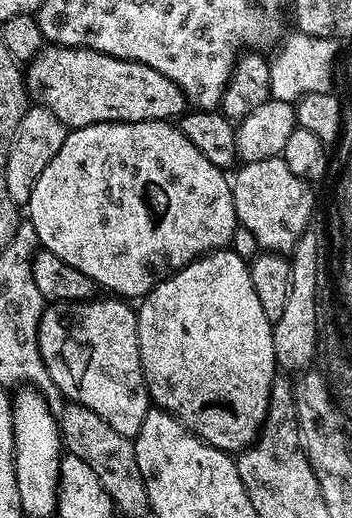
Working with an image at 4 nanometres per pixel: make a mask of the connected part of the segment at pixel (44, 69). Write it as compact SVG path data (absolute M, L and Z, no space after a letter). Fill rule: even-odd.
M53 44L47 45L41 53L35 55L35 57L31 59L25 67L24 81L29 101L44 107L48 112L52 112L52 116L59 118L63 126L67 128L91 126L97 122L160 122L163 120L178 120L181 119L188 110L188 103L180 92L178 85L172 80L165 78L160 72L150 70L139 62L131 62L122 58L112 58L107 56L107 54L100 54L96 50L88 50L85 48L69 48L67 46L56 46Z

